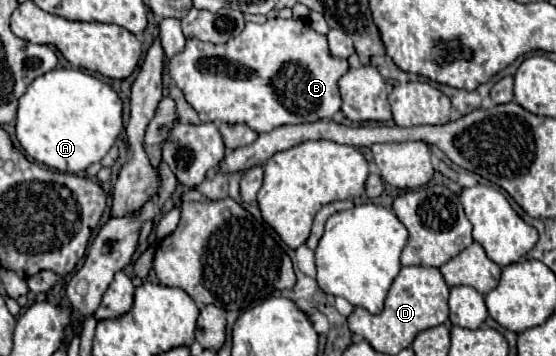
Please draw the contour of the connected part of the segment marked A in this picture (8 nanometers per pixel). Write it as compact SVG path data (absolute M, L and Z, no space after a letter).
M52 69L36 77L18 99L18 143L32 159L62 173L78 173L100 161L120 131L122 103L116 91L80 69Z

